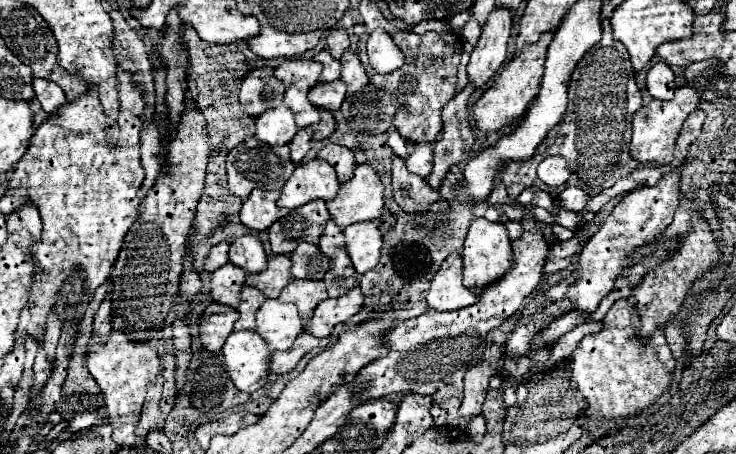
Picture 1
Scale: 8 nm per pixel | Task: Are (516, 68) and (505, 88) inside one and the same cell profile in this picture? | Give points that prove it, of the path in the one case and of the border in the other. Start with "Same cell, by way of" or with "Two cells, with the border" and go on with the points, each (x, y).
Same cell, by way of (515, 80)

